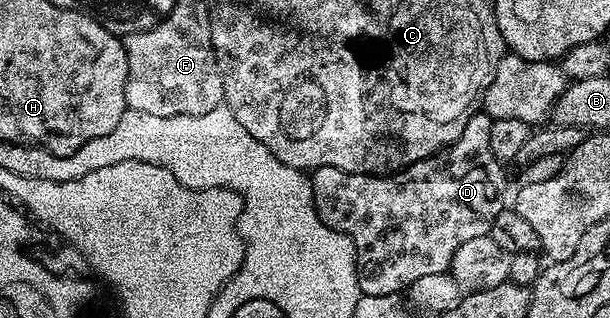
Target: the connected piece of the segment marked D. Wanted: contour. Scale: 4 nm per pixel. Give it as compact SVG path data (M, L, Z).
M484 111L471 112L468 123L460 135L451 145L447 145L441 153L435 153L433 157L417 161L403 169L400 173L393 175L371 175L369 173L345 173L336 167L320 167L313 170L312 180L314 182L314 206L318 212L318 217L329 229L350 238L354 243L356 256L358 259L358 292L362 297L380 297L383 299L393 298L393 293L409 290L411 285L416 284L425 277L437 277L445 274L450 268L452 259L456 251L464 243L485 238L489 234L490 228L494 225L496 218L504 212L502 196L506 193L506 173L503 162L492 155L492 119Z

